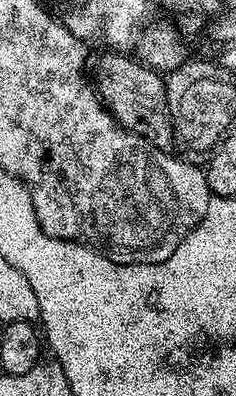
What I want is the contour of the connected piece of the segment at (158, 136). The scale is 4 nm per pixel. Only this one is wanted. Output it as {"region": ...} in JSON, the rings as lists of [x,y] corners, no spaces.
{"region":[[[105,56],[101,60],[105,81],[99,84],[100,93],[114,120],[136,136],[142,136],[150,145],[165,148],[174,143],[173,120],[167,106],[166,77],[162,73],[140,66],[121,56]]]}

